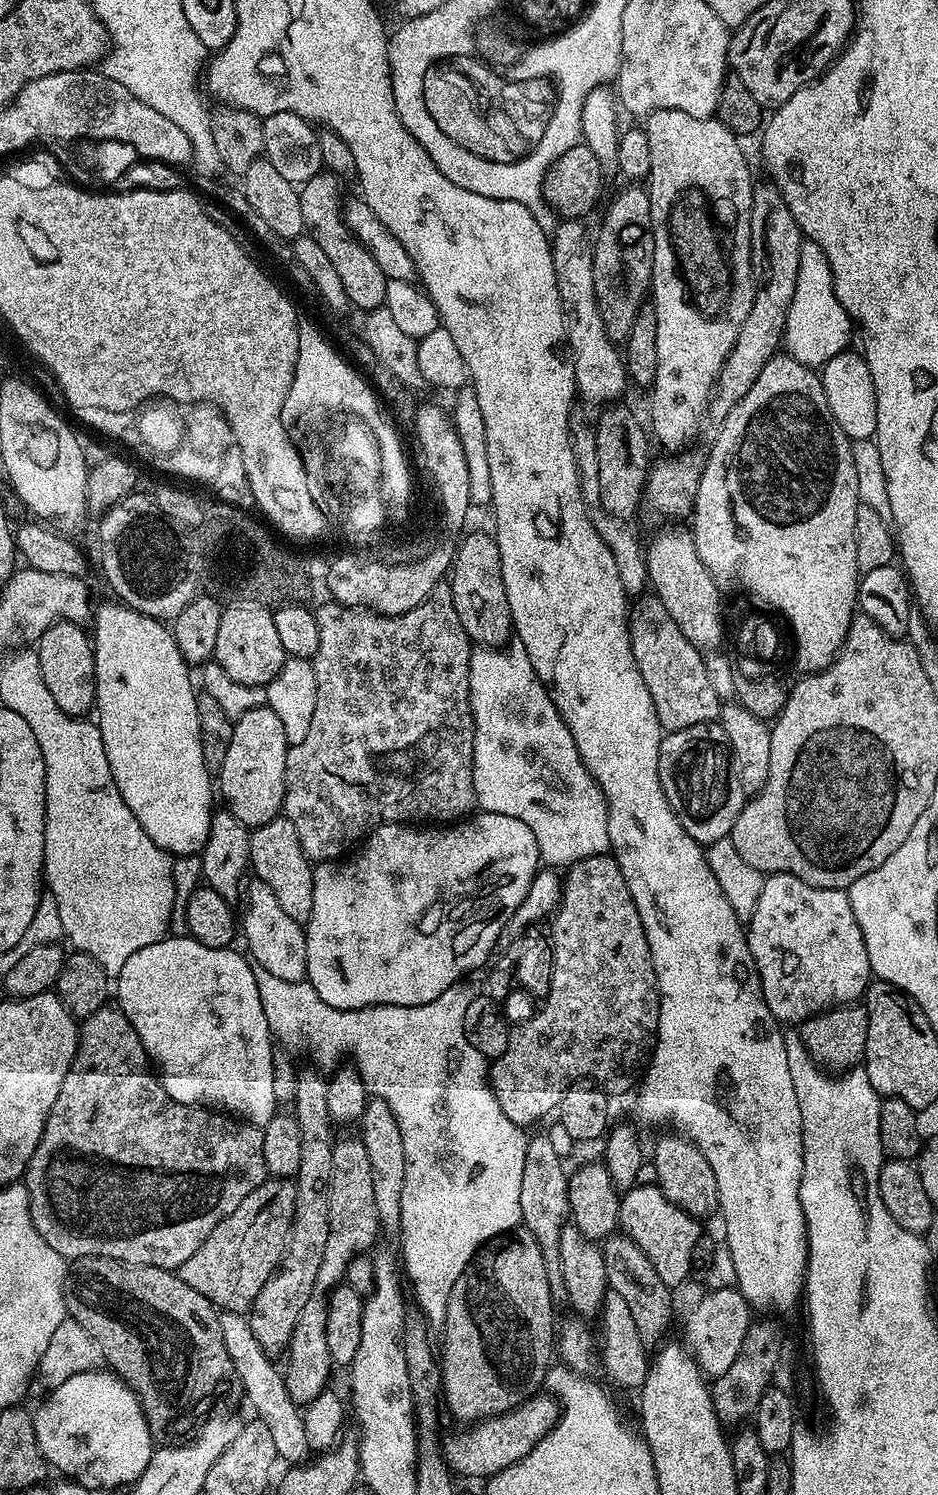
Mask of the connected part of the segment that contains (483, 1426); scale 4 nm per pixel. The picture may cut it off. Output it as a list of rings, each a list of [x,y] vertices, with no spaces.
[[[537,1394],[524,1401],[511,1412],[501,1416],[490,1416],[486,1420],[464,1426],[461,1432],[452,1432],[442,1440],[444,1462],[448,1471],[460,1476],[484,1476],[491,1478],[506,1470],[512,1464],[519,1464],[560,1420],[562,1409],[559,1400],[551,1394]]]

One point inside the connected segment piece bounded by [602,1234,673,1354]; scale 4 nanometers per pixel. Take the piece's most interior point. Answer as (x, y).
(629, 1273)

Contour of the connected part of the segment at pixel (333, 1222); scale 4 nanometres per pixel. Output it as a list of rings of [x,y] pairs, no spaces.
[[[352,1134],[345,1140],[337,1139],[332,1145],[332,1153],[334,1154],[334,1170],[330,1174],[330,1235],[326,1238],[326,1251],[322,1254],[322,1263],[318,1270],[318,1282],[315,1287],[317,1293],[324,1292],[323,1294],[331,1293],[347,1277],[348,1267],[352,1259],[355,1256],[367,1253],[369,1251],[368,1247],[375,1242],[376,1235],[381,1235],[382,1232],[380,1219],[378,1218],[378,1206],[374,1206],[374,1170],[370,1170],[370,1154],[366,1154],[366,1146],[360,1140],[359,1135]]]

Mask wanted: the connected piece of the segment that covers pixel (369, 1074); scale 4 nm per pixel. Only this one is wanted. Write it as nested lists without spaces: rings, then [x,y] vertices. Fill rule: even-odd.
[[[252,964],[252,969],[268,1028],[283,1047],[296,1054],[309,1052],[311,1063],[320,1070],[335,1069],[345,1052],[352,1056],[351,1063],[359,1070],[369,1097],[386,1102],[394,1110],[406,1154],[406,1182],[402,1186],[402,1218],[398,1229],[402,1270],[407,1287],[410,1292],[412,1287],[416,1295],[419,1315],[429,1325],[443,1325],[446,1302],[456,1279],[485,1245],[521,1227],[522,1166],[526,1166],[526,1146],[530,1139],[521,1125],[510,1122],[502,1114],[502,1106],[498,1106],[488,1083],[489,1061],[466,1038],[466,1006],[470,1006],[474,989],[468,982],[461,982],[450,985],[434,1002],[422,1006],[379,1004],[358,1010],[338,1010],[322,1002],[318,990],[307,979],[282,982],[282,978],[274,978],[262,966]]]

